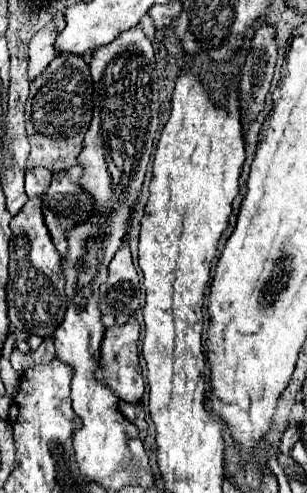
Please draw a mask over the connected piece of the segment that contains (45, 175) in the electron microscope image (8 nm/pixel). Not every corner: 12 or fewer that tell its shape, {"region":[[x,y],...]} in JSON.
{"region":[[37,167],[25,173],[29,197],[43,195],[51,171]]}

